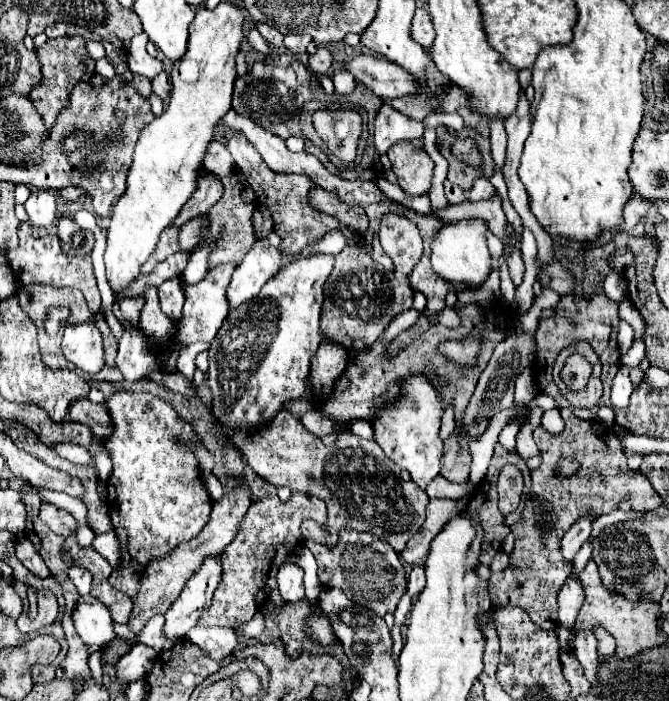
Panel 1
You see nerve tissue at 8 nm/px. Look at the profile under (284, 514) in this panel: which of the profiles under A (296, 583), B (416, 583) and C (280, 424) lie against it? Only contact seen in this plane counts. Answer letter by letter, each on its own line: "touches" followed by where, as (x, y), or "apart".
A: touches (278, 570)
B: apart
C: touches (312, 520)

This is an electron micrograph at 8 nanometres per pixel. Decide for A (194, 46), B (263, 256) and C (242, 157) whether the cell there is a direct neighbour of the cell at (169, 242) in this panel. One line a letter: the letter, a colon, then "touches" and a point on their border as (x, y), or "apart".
A: touches (155, 246)
B: apart
C: apart

